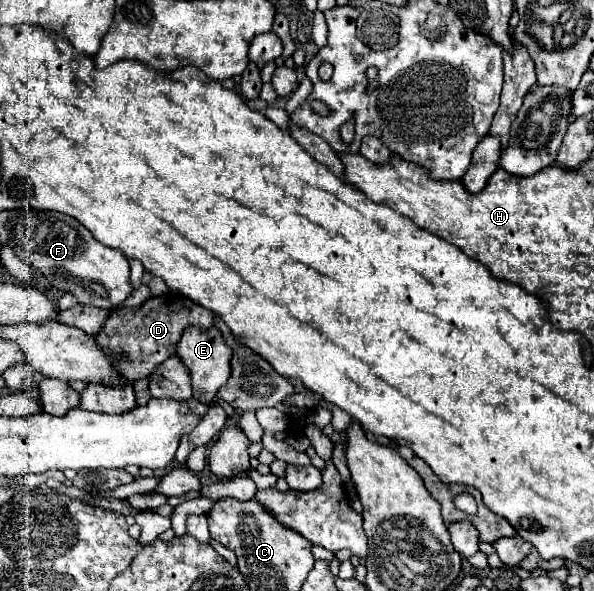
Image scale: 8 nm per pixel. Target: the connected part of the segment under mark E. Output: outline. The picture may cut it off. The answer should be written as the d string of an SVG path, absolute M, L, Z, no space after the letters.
M191 326L183 332L177 354L183 360L183 364L191 370L191 384L193 384L193 398L199 398L203 404L211 404L217 396L219 388L225 384L225 380L231 374L231 348L227 348L221 332L217 328L197 328Z

